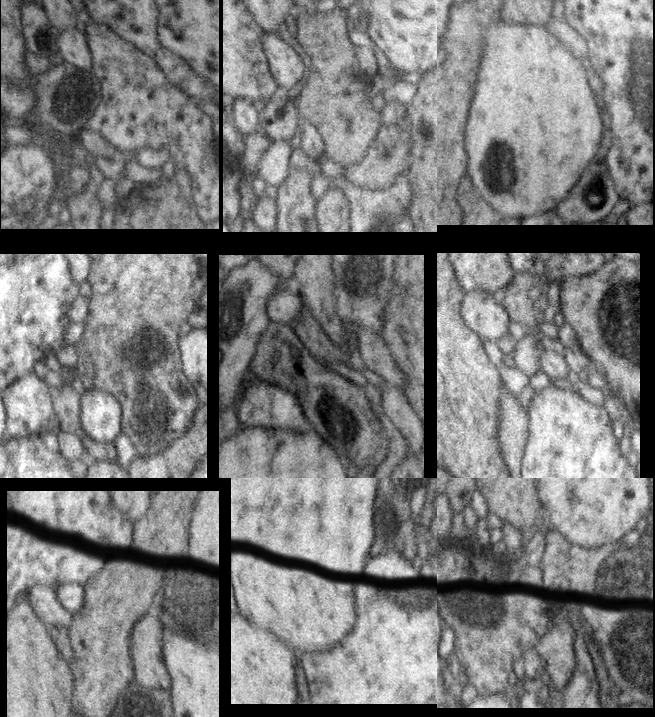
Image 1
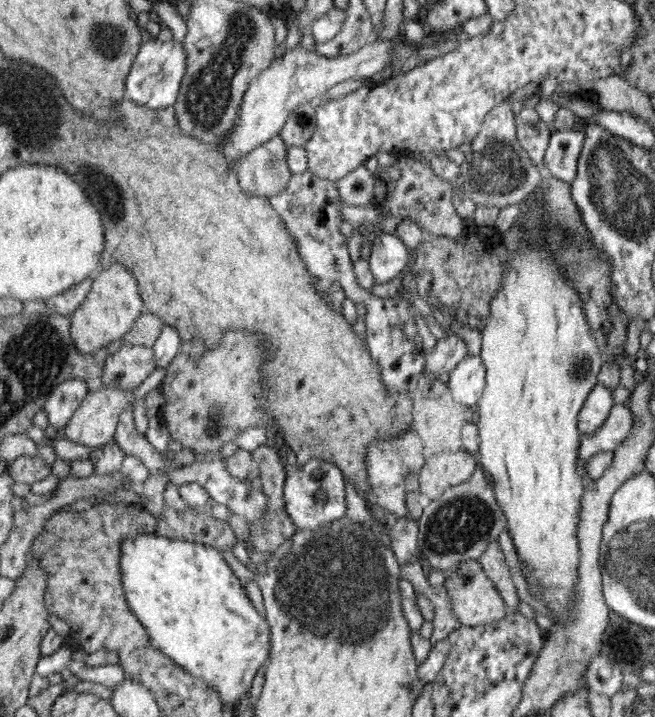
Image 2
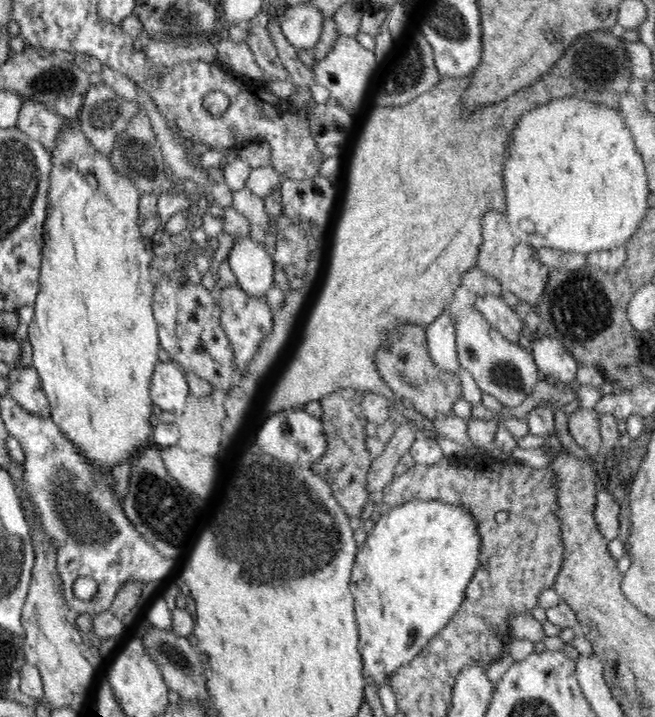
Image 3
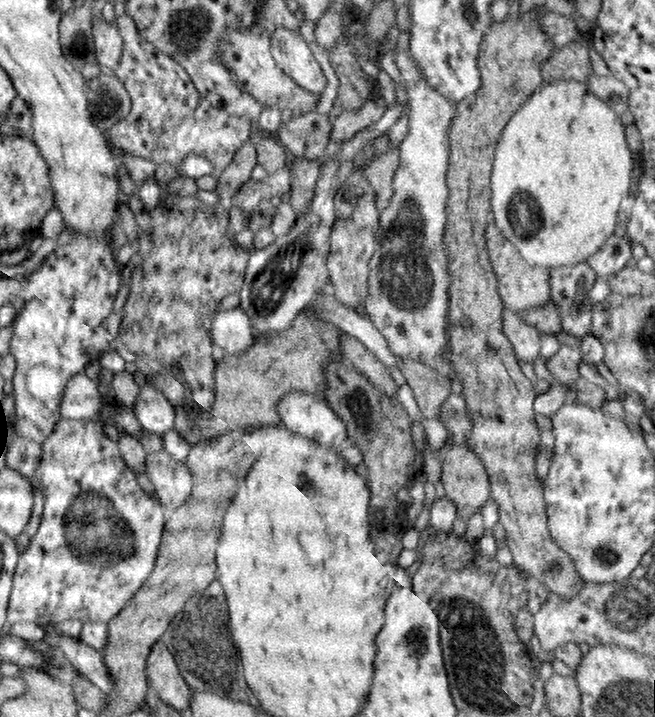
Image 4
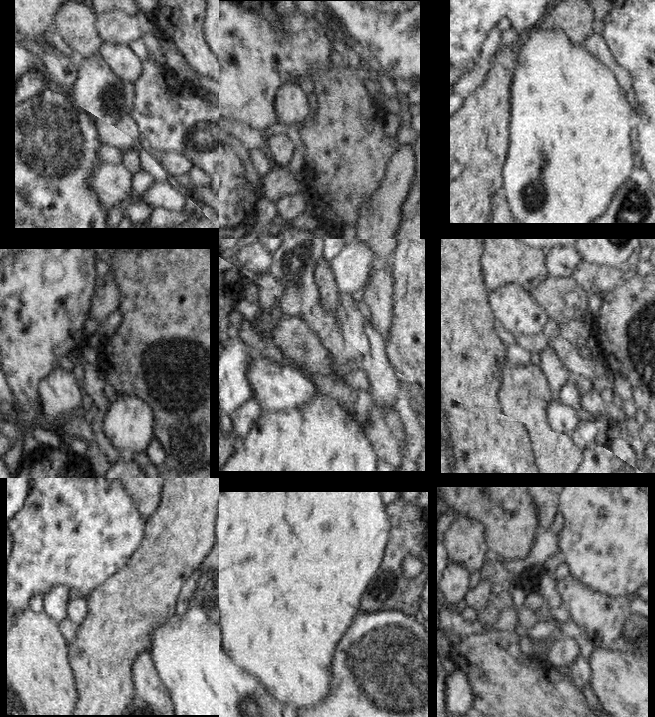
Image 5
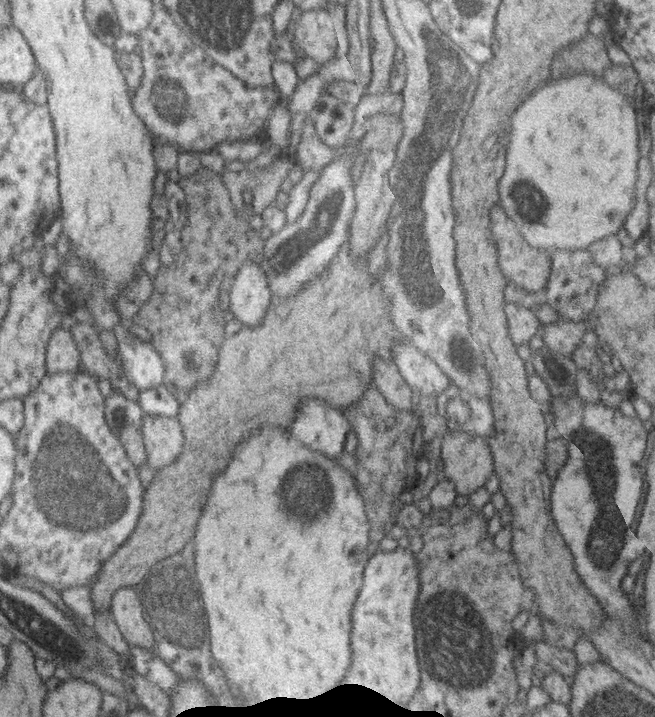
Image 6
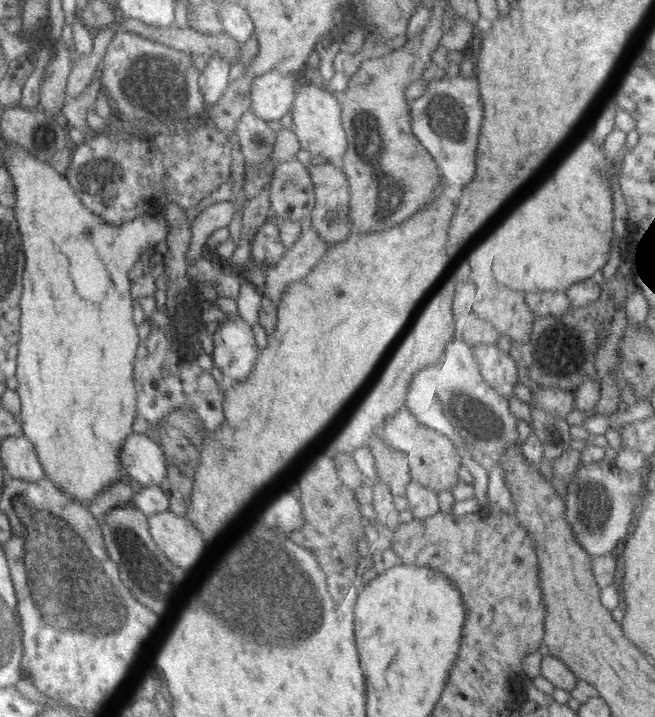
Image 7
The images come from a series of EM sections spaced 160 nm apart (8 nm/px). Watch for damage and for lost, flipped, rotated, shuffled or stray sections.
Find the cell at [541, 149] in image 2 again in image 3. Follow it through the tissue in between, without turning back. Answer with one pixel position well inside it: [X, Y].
[104, 115]

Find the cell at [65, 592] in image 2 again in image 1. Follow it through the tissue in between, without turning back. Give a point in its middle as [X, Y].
[496, 614]

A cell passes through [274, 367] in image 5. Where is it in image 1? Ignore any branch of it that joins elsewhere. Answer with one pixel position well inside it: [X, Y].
[261, 404]

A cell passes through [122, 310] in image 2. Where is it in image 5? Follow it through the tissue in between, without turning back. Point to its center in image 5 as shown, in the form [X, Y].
[505, 261]

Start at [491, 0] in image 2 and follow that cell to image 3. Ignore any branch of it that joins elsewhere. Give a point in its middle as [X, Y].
[117, 1]

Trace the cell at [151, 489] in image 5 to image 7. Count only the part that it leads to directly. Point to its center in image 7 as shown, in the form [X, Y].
[180, 541]

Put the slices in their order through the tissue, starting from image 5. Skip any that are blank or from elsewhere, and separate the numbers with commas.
5, 1, 4, 6, 7, 3, 2

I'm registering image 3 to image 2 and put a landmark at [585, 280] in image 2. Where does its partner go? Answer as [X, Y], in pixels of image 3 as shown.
[43, 272]

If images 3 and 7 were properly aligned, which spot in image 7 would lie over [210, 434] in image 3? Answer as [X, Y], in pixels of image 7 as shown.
[195, 501]

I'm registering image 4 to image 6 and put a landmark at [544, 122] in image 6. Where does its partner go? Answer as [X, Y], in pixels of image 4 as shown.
[541, 146]

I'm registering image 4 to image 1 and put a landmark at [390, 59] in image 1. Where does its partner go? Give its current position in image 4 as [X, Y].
[416, 89]

